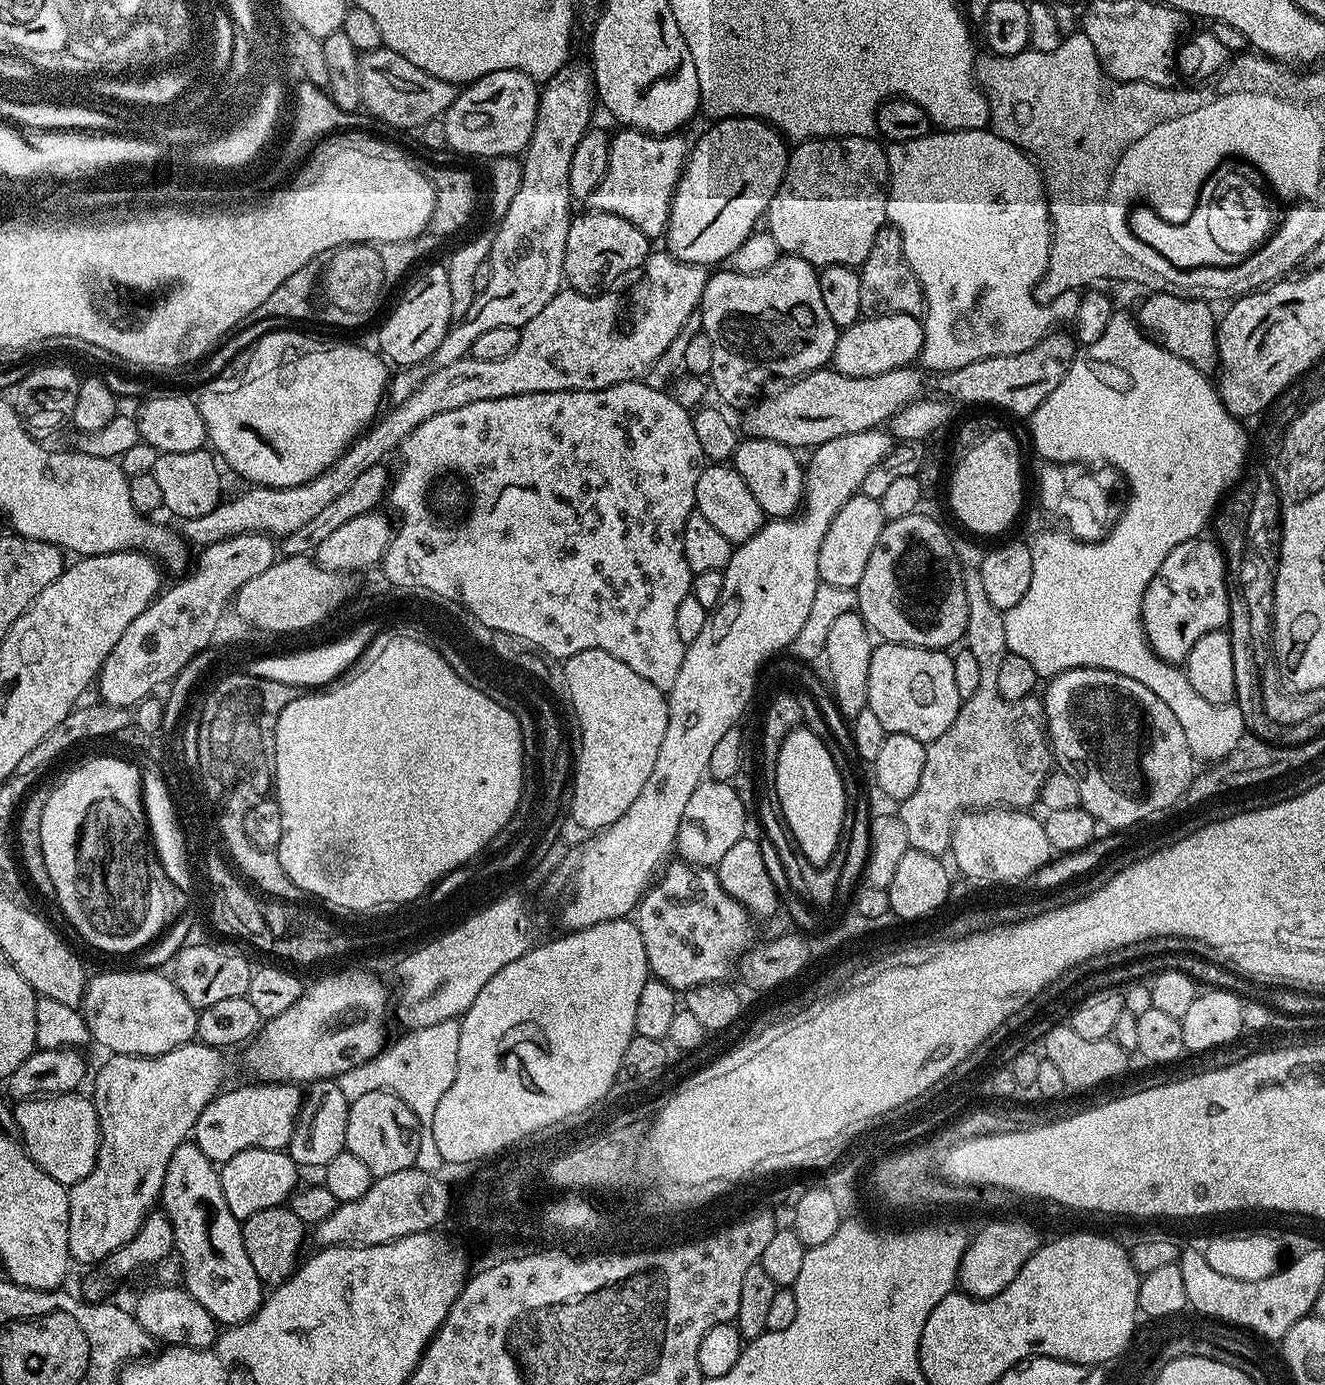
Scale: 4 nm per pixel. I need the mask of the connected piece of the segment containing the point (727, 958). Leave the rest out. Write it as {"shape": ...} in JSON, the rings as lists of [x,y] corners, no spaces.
{"shape":[[[675,863],[665,867],[645,892],[634,913],[634,923],[642,934],[642,946],[646,946],[649,973],[684,994],[700,984],[729,979],[741,956],[754,944],[754,920],[748,909],[722,890],[712,868]]]}

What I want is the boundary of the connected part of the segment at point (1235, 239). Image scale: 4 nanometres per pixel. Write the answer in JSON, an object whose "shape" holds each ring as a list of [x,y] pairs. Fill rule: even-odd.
{"shape":[[[1228,166],[1223,175],[1232,180],[1232,196],[1216,197],[1214,196],[1217,191],[1218,184],[1210,182],[1208,186],[1202,185],[1202,200],[1198,202],[1198,210],[1196,214],[1192,216],[1192,220],[1170,220],[1168,216],[1164,216],[1156,204],[1150,200],[1150,198],[1144,198],[1144,196],[1136,196],[1136,198],[1142,198],[1144,202],[1136,202],[1136,210],[1132,212],[1132,220],[1128,220],[1128,234],[1148,246],[1156,254],[1159,259],[1172,260],[1174,266],[1182,268],[1182,266],[1194,266],[1194,264],[1210,264],[1212,270],[1216,270],[1218,262],[1222,262],[1226,259],[1224,248],[1228,252],[1233,252],[1233,257],[1240,258],[1249,252],[1258,252],[1262,254],[1268,246],[1268,230],[1270,230],[1270,220],[1272,220],[1272,212],[1278,212],[1274,200],[1272,200],[1272,184],[1268,182],[1262,182],[1262,180],[1254,180],[1250,182],[1252,174],[1256,174],[1256,168],[1254,170],[1246,170],[1246,168],[1238,168],[1238,166]]]}

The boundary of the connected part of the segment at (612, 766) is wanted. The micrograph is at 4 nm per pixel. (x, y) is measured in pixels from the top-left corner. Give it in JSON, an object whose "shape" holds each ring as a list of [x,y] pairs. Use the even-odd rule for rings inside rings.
{"shape":[[[582,650],[578,654],[569,656],[563,661],[563,679],[564,691],[566,693],[567,703],[573,708],[574,720],[582,722],[584,733],[578,736],[580,743],[580,753],[574,756],[574,775],[573,782],[573,798],[571,800],[570,820],[580,828],[596,828],[595,830],[603,830],[610,827],[614,822],[618,822],[618,818],[622,818],[622,814],[626,814],[630,810],[630,806],[634,806],[634,798],[638,798],[638,794],[642,794],[642,786],[646,786],[646,778],[650,778],[650,774],[654,771],[654,762],[658,758],[658,750],[662,747],[662,738],[666,738],[666,726],[668,725],[668,702],[665,693],[658,686],[654,686],[654,682],[646,682],[646,678],[642,678],[642,674],[634,674],[634,670],[630,670],[630,666],[626,666],[626,662],[618,662],[618,658],[614,658],[614,654],[606,654],[606,650]]]}

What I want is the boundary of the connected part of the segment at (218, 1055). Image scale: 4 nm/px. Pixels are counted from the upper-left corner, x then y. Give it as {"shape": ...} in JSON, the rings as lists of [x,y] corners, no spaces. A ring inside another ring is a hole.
{"shape":[[[193,1042],[183,1044],[166,1054],[158,1054],[157,1056],[117,1056],[112,1054],[107,1057],[109,1060],[101,1066],[100,1073],[96,1076],[96,1096],[94,1095],[96,1113],[98,1114],[98,1122],[100,1123],[100,1149],[96,1155],[96,1165],[94,1166],[94,1170],[90,1170],[90,1174],[86,1174],[86,1178],[82,1178],[82,1182],[73,1184],[68,1188],[68,1205],[70,1206],[68,1254],[75,1263],[77,1260],[80,1264],[99,1265],[101,1260],[105,1260],[107,1256],[114,1254],[114,1250],[126,1246],[126,1242],[130,1242],[134,1238],[134,1234],[138,1234],[138,1230],[142,1226],[144,1219],[148,1216],[149,1212],[157,1207],[160,1191],[164,1185],[164,1179],[168,1173],[170,1158],[174,1154],[174,1150],[178,1150],[178,1146],[185,1143],[193,1135],[202,1110],[206,1110],[208,1103],[215,1096],[220,1095],[222,1089],[225,1087],[224,1079],[228,1076],[228,1064],[224,1061],[224,1056],[225,1053],[221,1049],[207,1048],[202,1043]]]}

